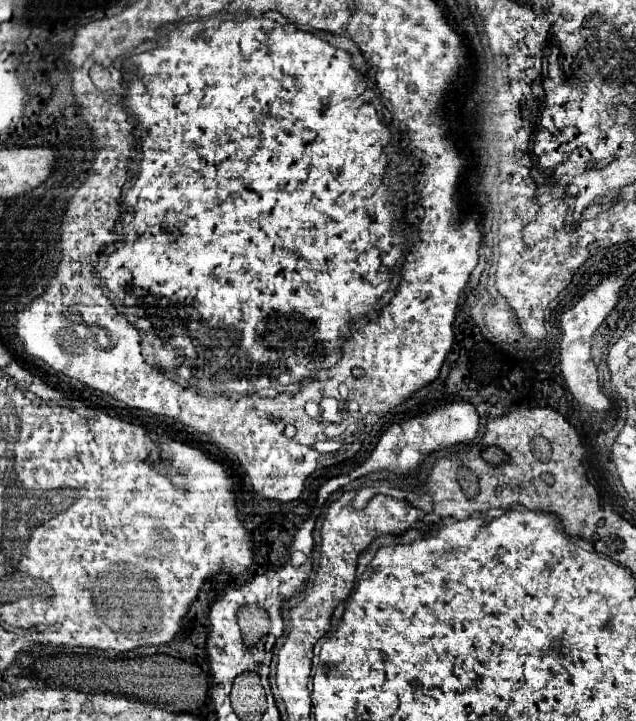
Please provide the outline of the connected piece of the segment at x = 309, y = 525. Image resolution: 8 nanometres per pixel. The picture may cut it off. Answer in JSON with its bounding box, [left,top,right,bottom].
[291,522,315,552]

